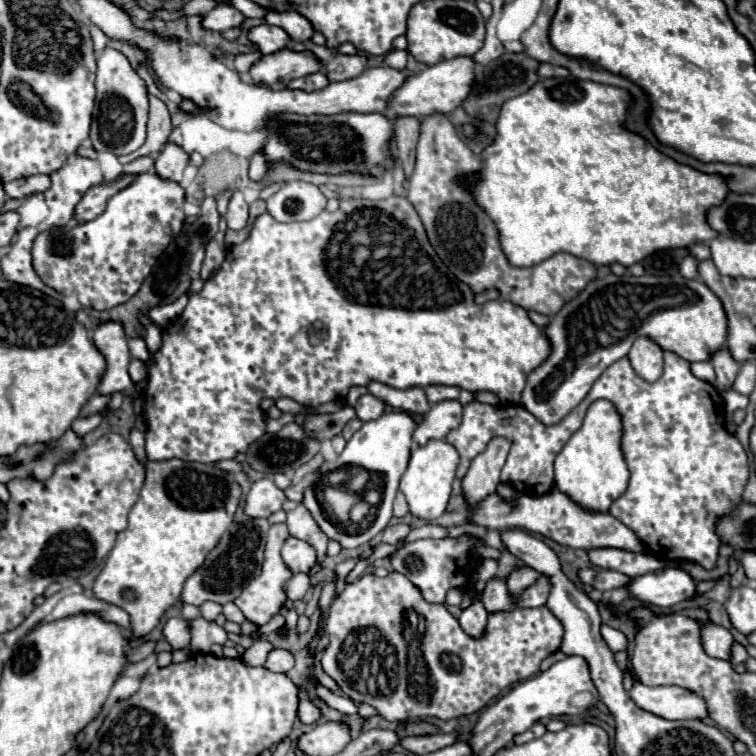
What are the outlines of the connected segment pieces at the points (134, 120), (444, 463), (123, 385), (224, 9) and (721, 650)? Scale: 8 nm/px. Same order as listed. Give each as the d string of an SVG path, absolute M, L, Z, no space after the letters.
M106 49L98 55L98 77L96 77L96 107L90 129L90 141L96 151L114 151L116 157L128 155L142 147L146 141L146 121L148 121L148 97L146 85L138 73L130 67L128 59Z
M430 439L426 445L412 447L412 457L410 457L408 469L400 479L400 491L404 493L410 513L414 517L434 521L446 511L458 463L460 463L460 455L458 455L456 447L452 447L444 439Z
M104 321L92 331L94 345L102 351L106 357L106 373L98 385L98 393L128 393L130 397L136 397L134 383L128 375L130 365L130 349L128 349L128 337L124 333L124 325L118 321Z
M220 3L208 15L204 15L202 25L206 29L212 29L212 31L226 31L226 29L232 29L232 27L240 27L244 23L244 19L246 17L236 7Z
M696 619L698 627L700 627L700 641L704 651L710 657L718 657L718 659L730 659L730 645L734 641L734 637L730 635L730 631L726 631L724 627L712 623L710 619Z

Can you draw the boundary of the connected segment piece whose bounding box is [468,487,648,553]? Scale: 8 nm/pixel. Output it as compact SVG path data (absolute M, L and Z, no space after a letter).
M556 487L544 495L532 497L532 495L518 495L516 499L504 499L498 493L488 495L480 507L470 507L468 519L476 525L490 527L490 529L508 529L508 527L520 527L532 533L540 533L560 545L576 547L576 549L602 549L602 547L616 547L624 551L636 551L636 553L648 553L646 547L636 539L636 533L630 527L624 527L616 517L602 511L588 511L574 503L566 493L558 491Z

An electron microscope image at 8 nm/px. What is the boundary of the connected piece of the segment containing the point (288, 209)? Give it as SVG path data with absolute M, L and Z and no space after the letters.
M294 181L282 185L266 205L276 221L306 221L324 211L326 197L316 185Z

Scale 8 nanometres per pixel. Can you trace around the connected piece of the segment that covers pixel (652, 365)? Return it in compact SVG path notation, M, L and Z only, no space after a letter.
M640 337L634 341L634 345L628 353L628 359L630 359L634 371L644 381L656 381L662 375L662 365L664 365L662 353L664 351L656 343L652 343L652 339Z

